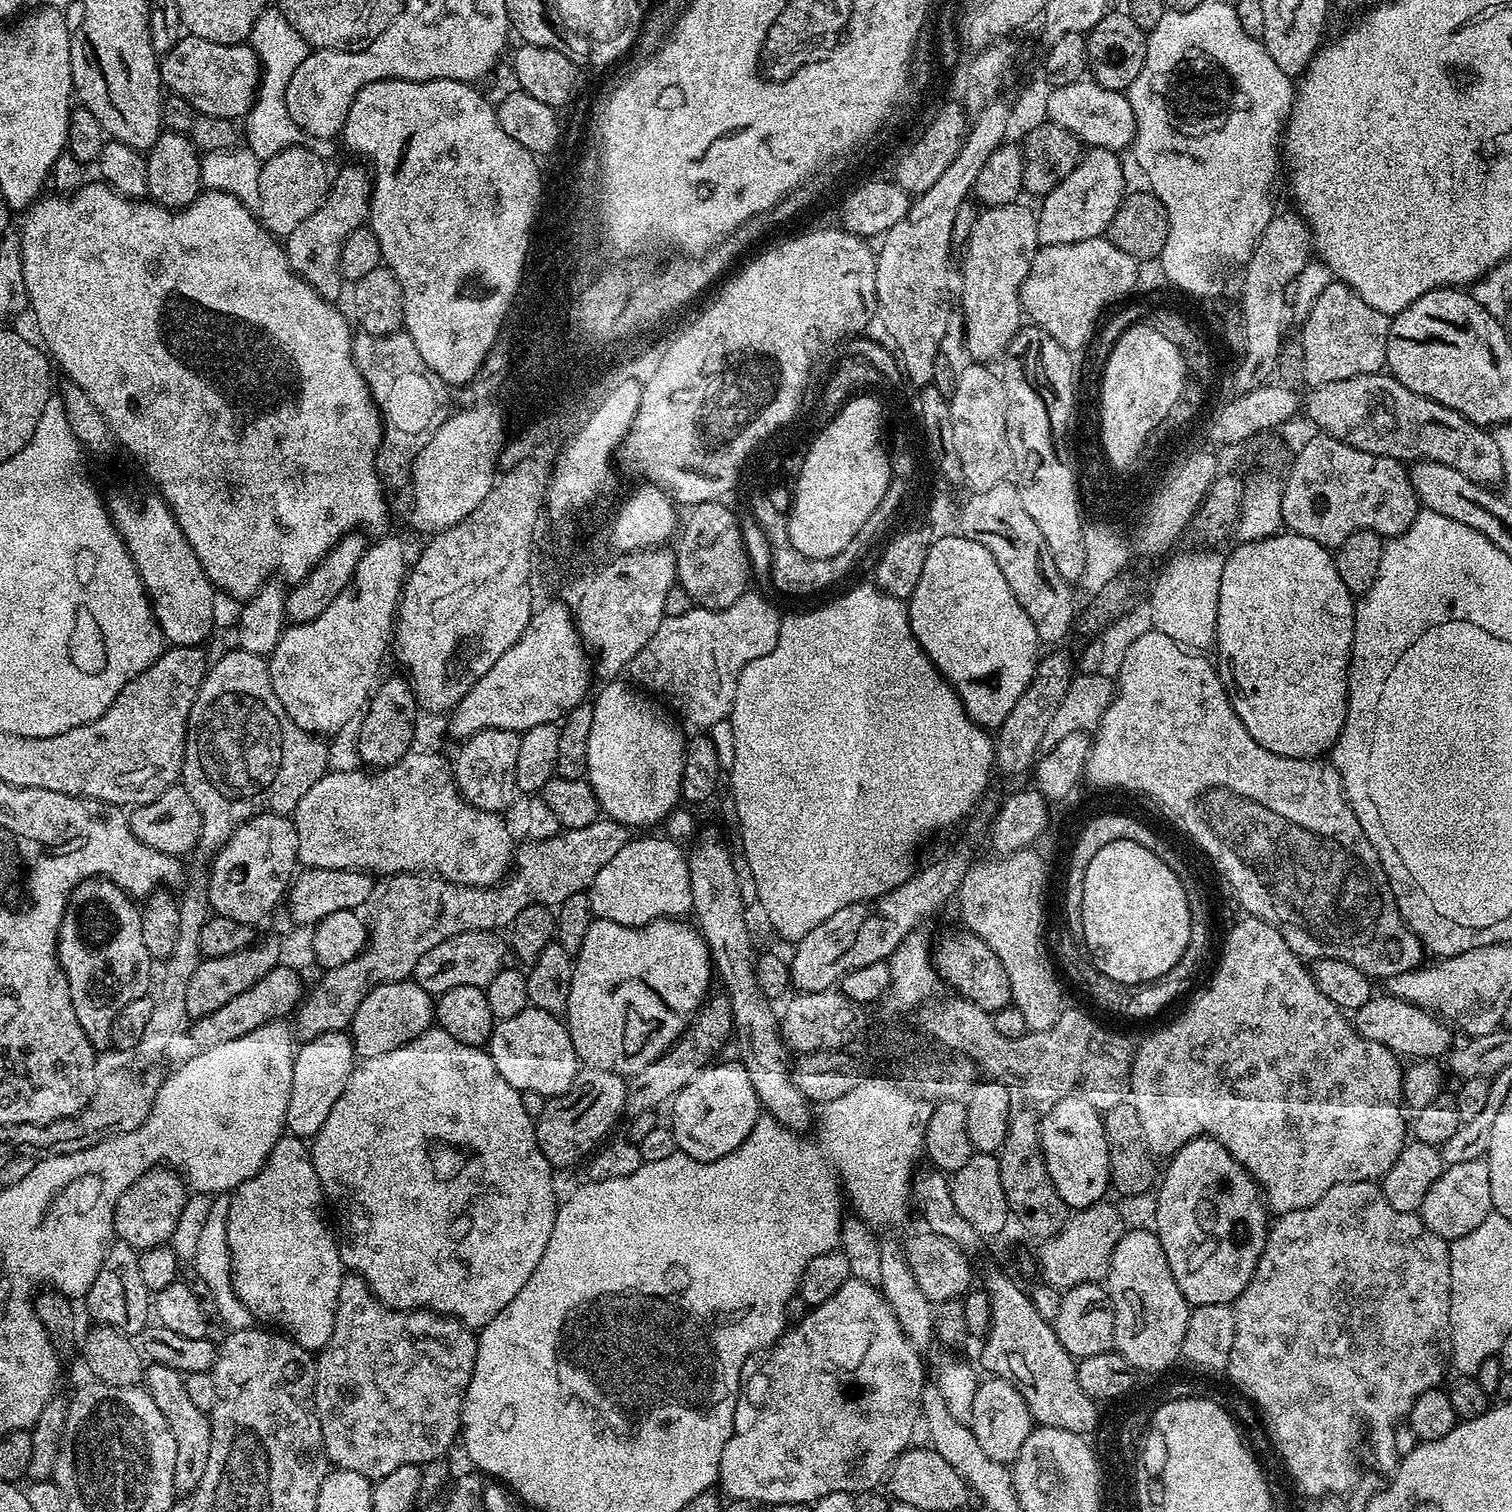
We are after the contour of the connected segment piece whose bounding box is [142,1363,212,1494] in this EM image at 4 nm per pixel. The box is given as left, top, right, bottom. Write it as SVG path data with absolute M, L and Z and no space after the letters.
M149 1363L143 1371L142 1387L148 1391L150 1398L154 1398L154 1406L162 1410L170 1426L170 1434L174 1434L174 1490L177 1494L191 1494L198 1482L202 1482L202 1474L206 1474L206 1462L210 1458L212 1422L209 1413L194 1406L187 1393L185 1377L178 1370L170 1370L170 1366Z

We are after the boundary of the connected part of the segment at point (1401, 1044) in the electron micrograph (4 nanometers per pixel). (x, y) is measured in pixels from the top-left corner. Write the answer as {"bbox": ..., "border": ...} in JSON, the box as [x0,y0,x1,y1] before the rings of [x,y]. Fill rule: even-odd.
{"bbox":[1354,995,1450,1060],"border":[[[1377,995],[1354,1013],[1354,1023],[1359,1036],[1386,1046],[1401,1058],[1412,1056],[1408,1058],[1431,1060],[1443,1057],[1450,1048],[1450,1043],[1448,1044],[1450,1028],[1445,1021],[1427,1012],[1425,1008],[1414,1006],[1410,1002],[1398,999],[1397,996]]]}

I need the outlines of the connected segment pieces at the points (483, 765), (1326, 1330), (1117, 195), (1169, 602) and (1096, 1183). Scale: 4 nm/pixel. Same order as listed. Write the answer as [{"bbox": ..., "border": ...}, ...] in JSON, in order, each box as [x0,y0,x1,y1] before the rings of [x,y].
[{"bbox":[454,728,520,813],"border":[[[487,728],[468,737],[459,745],[460,753],[454,756],[456,788],[461,798],[483,812],[507,813],[518,793],[514,766],[518,764],[520,733]]]},{"bbox":[1227,1180,1450,1492],"border":[[[1363,1180],[1336,1184],[1314,1206],[1302,1210],[1285,1212],[1271,1221],[1266,1238],[1266,1246],[1258,1258],[1258,1266],[1242,1294],[1234,1301],[1236,1329],[1234,1330],[1235,1349],[1232,1365],[1227,1372],[1236,1376],[1244,1388],[1261,1399],[1261,1407],[1267,1412],[1271,1436],[1279,1441],[1284,1456],[1292,1472],[1299,1477],[1300,1484],[1307,1492],[1325,1492],[1329,1489],[1342,1489],[1356,1479],[1357,1465],[1367,1461],[1370,1469],[1380,1474],[1388,1474],[1398,1463],[1396,1452],[1396,1423],[1407,1417],[1414,1402],[1426,1390],[1439,1388],[1445,1383],[1446,1337],[1450,1322],[1450,1254],[1449,1241],[1434,1234],[1415,1212],[1399,1212],[1386,1202],[1386,1194],[1379,1183]]]},{"bbox":[1036,147,1126,246],"border":[[[1089,147],[1070,174],[1042,198],[1036,229],[1043,246],[1062,246],[1103,237],[1126,195],[1121,157],[1109,148]]]},{"bbox":[1148,551,1226,650],"border":[[[1222,551],[1220,552],[1184,552],[1181,556],[1176,556],[1164,568],[1164,573],[1156,580],[1156,585],[1152,588],[1152,597],[1148,600],[1148,612],[1152,615],[1151,627],[1157,632],[1166,634],[1170,638],[1174,638],[1174,642],[1189,650],[1208,650],[1216,643],[1216,623],[1218,622],[1218,590],[1222,586],[1222,570],[1224,569],[1224,562],[1226,556]]]},{"bbox":[1040,1096,1110,1210],"border":[[[1063,1096],[1049,1108],[1052,1109],[1040,1120],[1040,1148],[1044,1152],[1050,1182],[1054,1182],[1054,1190],[1058,1190],[1062,1202],[1066,1202],[1072,1210],[1101,1203],[1105,1199],[1104,1191],[1109,1191],[1110,1177],[1100,1109],[1077,1096]]]}]

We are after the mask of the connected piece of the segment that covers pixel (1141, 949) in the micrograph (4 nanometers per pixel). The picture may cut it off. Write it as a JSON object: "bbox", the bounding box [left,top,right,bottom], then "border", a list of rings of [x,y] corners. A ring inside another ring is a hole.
{"bbox":[1082,838,1190,983],"border":[[[1125,838],[1102,846],[1090,866],[1086,866],[1086,878],[1082,882],[1082,930],[1082,944],[1091,963],[1107,978],[1120,983],[1144,983],[1161,978],[1182,958],[1190,942],[1190,910],[1180,878],[1158,854],[1146,850],[1139,839]]]}

